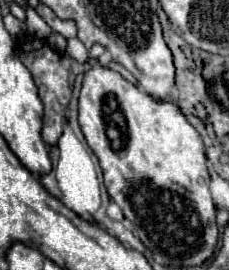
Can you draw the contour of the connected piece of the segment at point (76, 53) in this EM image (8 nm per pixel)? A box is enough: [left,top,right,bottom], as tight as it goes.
[68,39,88,63]

